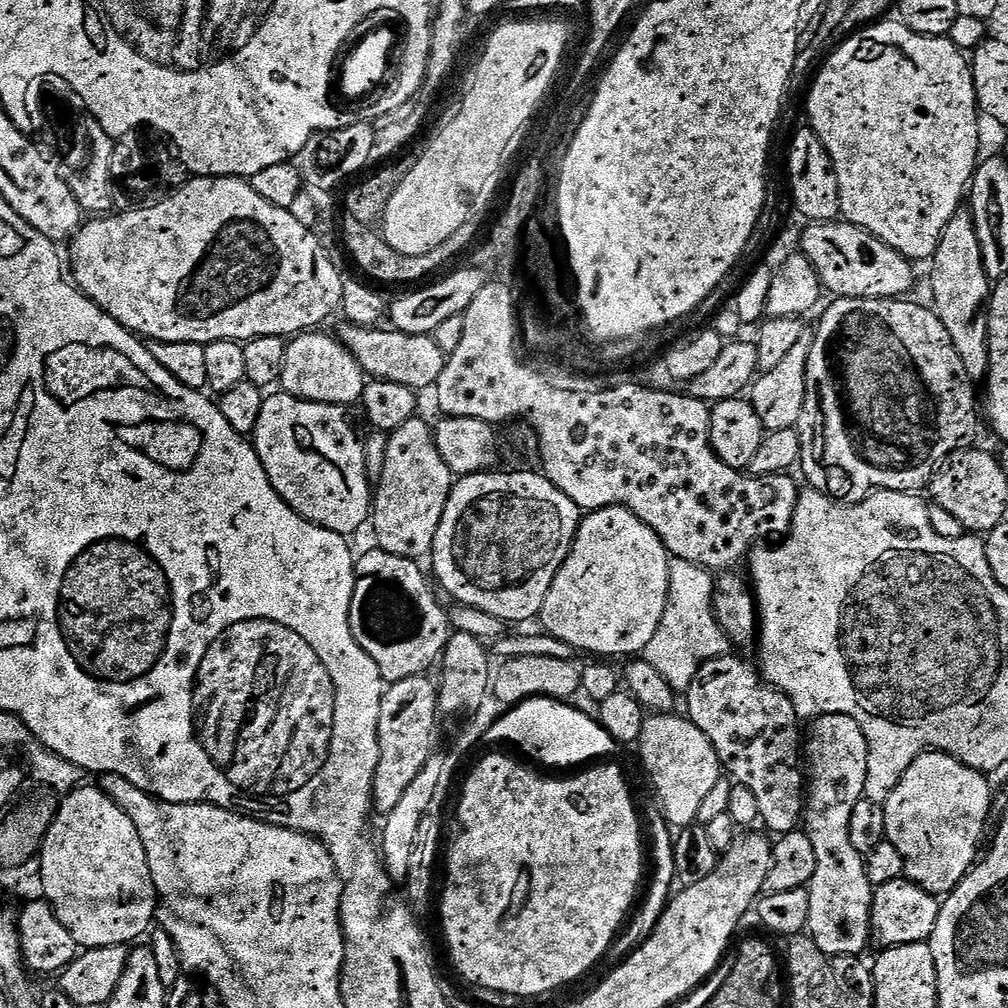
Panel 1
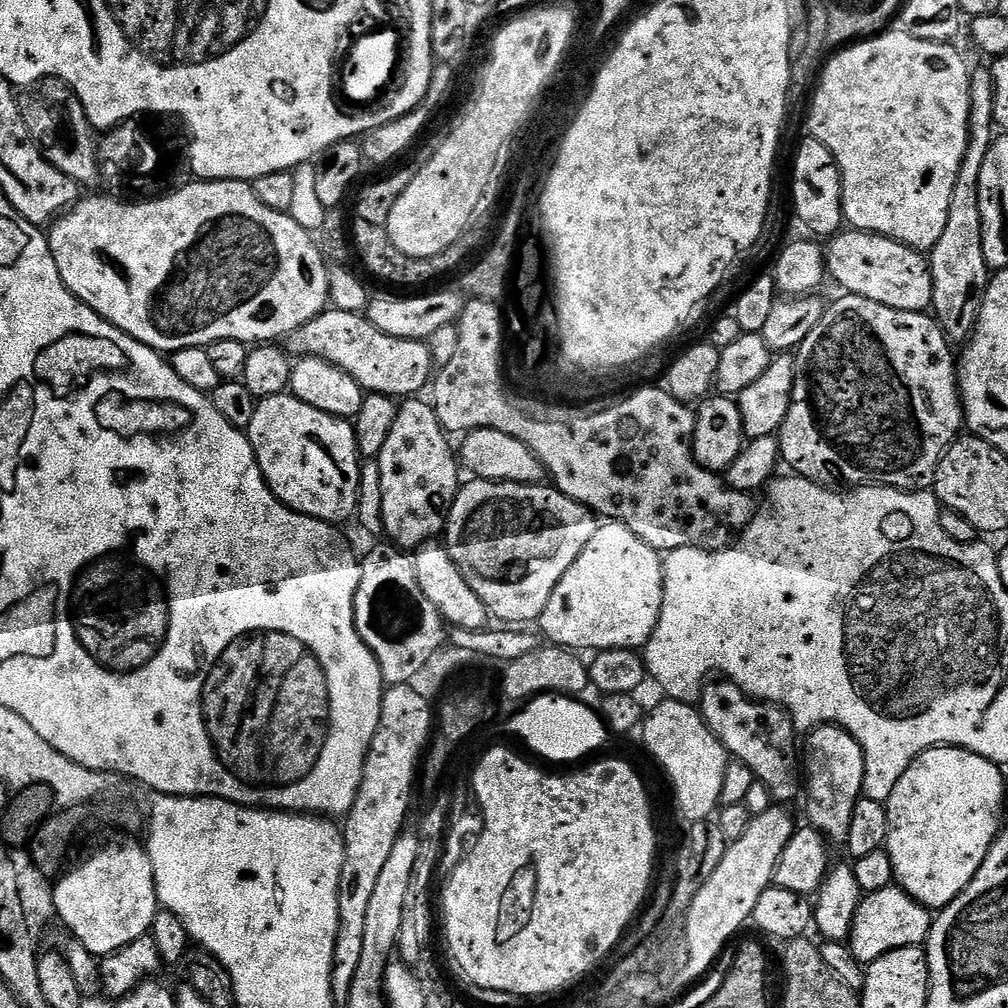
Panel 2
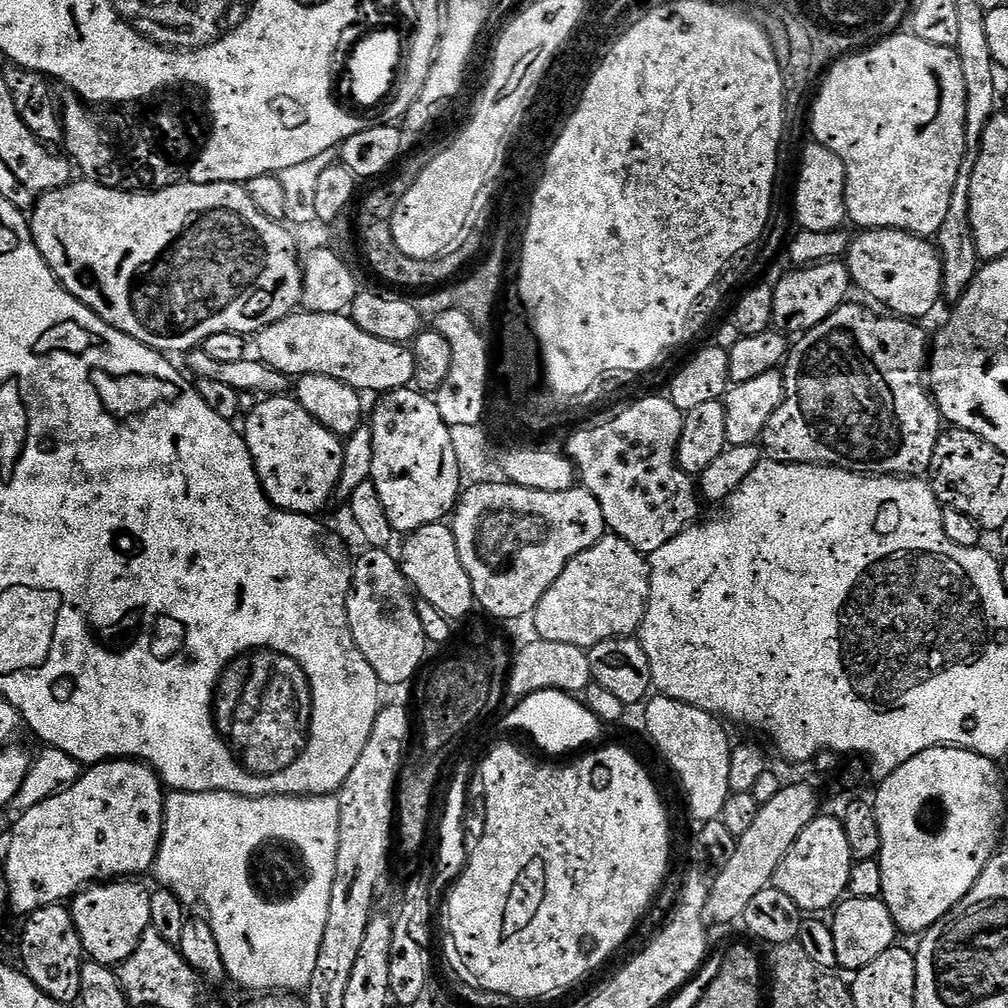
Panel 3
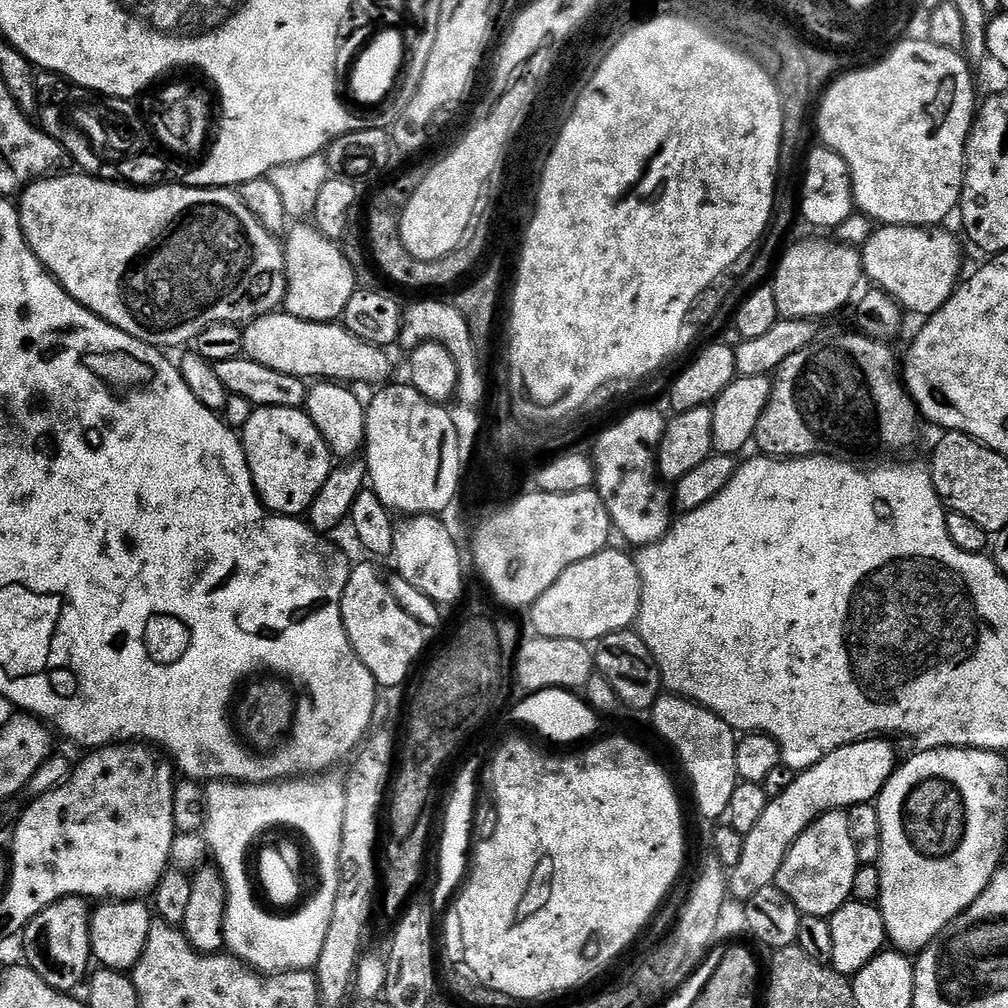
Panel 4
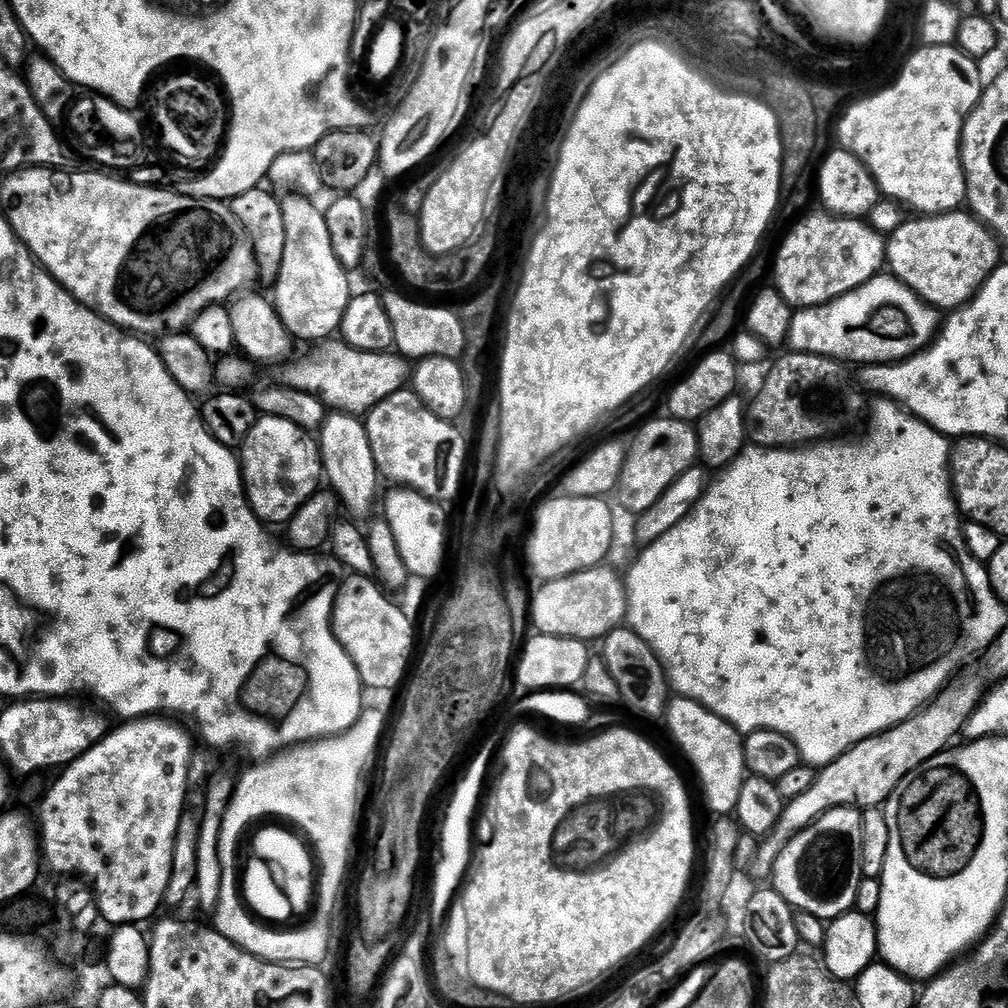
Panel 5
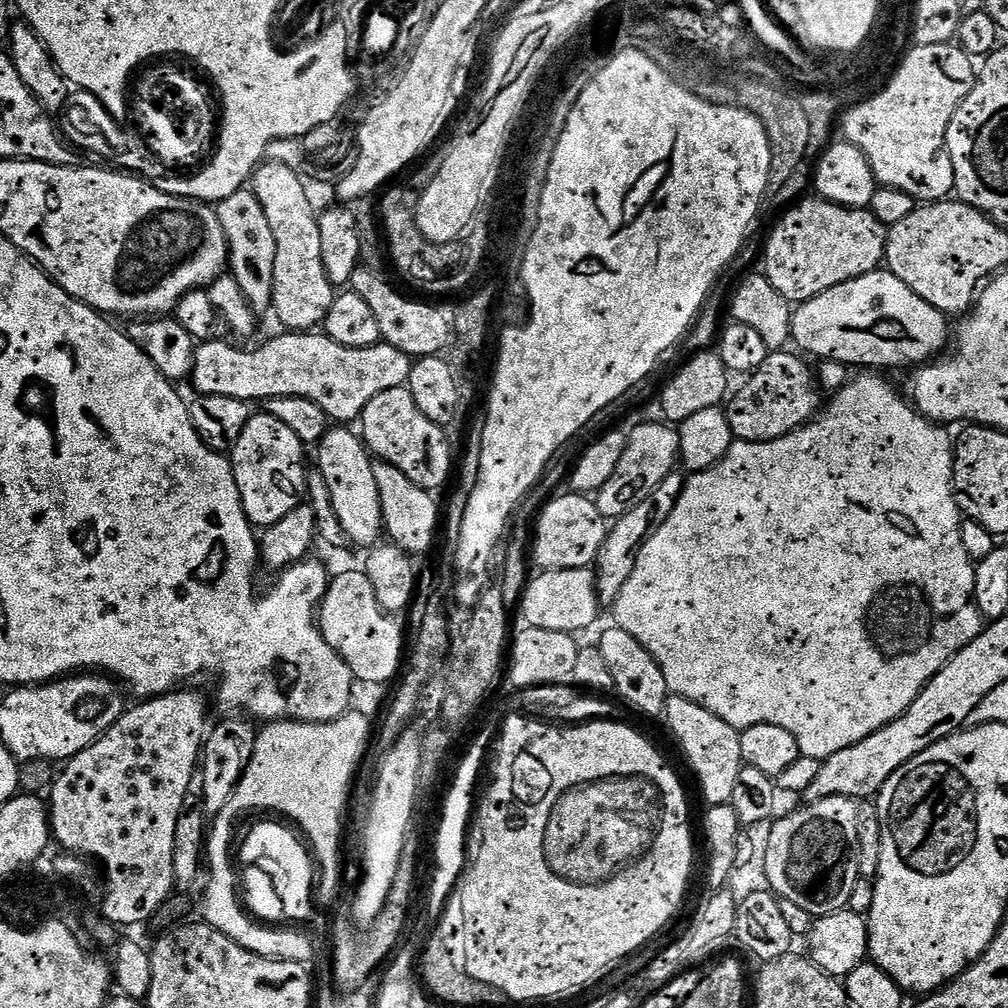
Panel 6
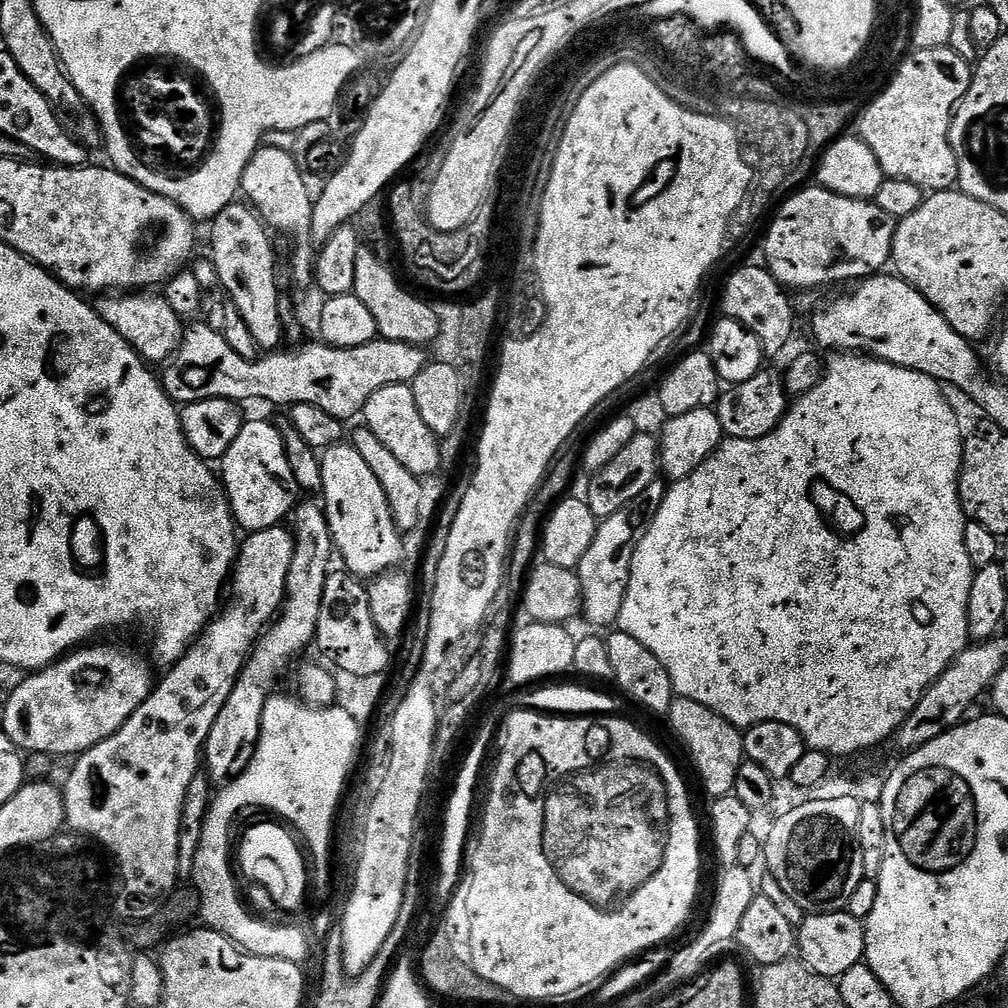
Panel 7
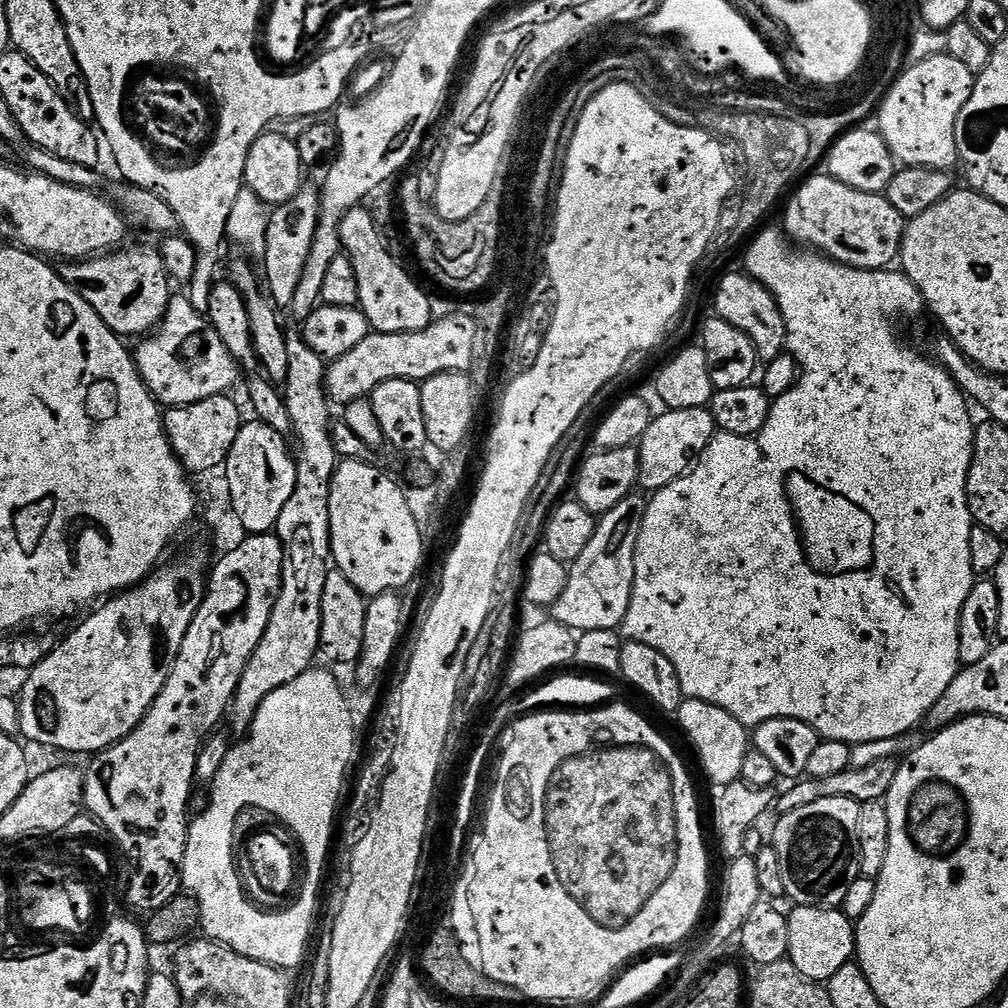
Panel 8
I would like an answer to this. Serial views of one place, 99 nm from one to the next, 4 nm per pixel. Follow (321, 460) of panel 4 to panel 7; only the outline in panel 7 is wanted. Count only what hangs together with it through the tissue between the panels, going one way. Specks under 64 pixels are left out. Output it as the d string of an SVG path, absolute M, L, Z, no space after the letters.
M249 419L234 440L234 446L230 446L224 455L222 467L222 483L232 514L245 533L275 528L283 525L287 516L289 519L293 515L298 503L298 489L294 470L290 470L284 439L275 423Z

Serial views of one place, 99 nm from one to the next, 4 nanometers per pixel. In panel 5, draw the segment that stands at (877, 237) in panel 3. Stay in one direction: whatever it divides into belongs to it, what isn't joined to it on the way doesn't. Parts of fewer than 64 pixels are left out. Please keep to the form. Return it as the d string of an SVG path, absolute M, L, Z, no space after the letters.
M964 210L912 219L887 237L887 267L891 275L911 288L925 304L936 310L955 310L971 300L976 289L997 268L997 241L975 216Z

